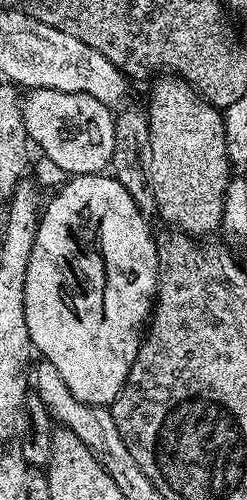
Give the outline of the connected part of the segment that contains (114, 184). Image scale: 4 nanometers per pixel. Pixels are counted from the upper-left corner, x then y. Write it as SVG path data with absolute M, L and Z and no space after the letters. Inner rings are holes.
M98 173L96 175L74 175L68 180L70 183L65 183L61 187L61 192L54 197L53 200L44 204L41 212L41 218L37 221L37 232L35 233L35 245L31 249L31 257L27 265L27 281L25 282L25 311L29 316L27 317L27 329L29 336L33 342L36 354L44 359L44 362L55 365L55 369L59 369L59 377L63 377L63 381L67 385L67 389L71 389L71 393L79 400L87 405L95 405L96 407L104 407L111 405L115 401L115 397L119 393L119 389L123 389L123 385L127 381L127 373L131 369L131 365L135 361L135 357L141 348L141 340L143 338L143 328L146 326L147 320L150 318L155 297L157 293L157 241L154 232L149 232L149 223L146 216L135 205L135 201L131 197L131 193L127 193L127 189L123 189L123 185L119 185L119 181L113 178L109 173Z

